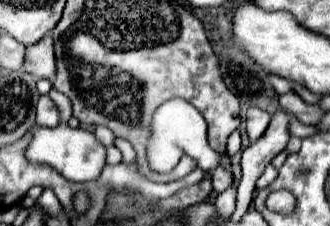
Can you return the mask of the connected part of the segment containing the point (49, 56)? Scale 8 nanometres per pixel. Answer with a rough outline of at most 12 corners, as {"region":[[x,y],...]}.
{"region":[[50,34],[26,46],[22,68],[34,78],[54,78]]}

